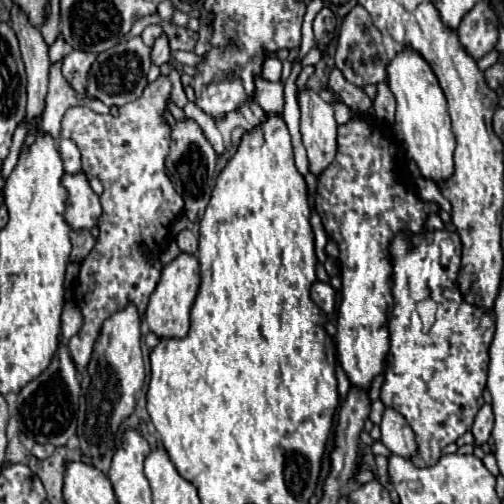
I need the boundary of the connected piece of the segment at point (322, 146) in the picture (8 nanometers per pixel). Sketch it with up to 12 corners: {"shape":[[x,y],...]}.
{"shape":[[297,92],[309,172],[319,178],[337,152],[333,106]]}

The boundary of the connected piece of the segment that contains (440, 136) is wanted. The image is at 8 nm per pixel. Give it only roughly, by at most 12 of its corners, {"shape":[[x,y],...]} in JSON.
{"shape":[[419,54],[387,66],[393,128],[423,178],[447,182],[455,138],[445,94]]}

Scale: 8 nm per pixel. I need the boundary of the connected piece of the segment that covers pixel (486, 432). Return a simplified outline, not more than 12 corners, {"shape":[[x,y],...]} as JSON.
{"shape":[[485,404],[471,432],[475,446],[483,446],[493,430],[493,412]]}

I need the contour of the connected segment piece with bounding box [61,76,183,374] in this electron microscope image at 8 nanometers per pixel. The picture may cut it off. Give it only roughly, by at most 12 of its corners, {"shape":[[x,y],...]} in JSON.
{"shape":[[167,76],[117,116],[65,112],[61,136],[103,182],[81,262],[83,374],[101,326],[159,284],[183,212],[165,176]]}

